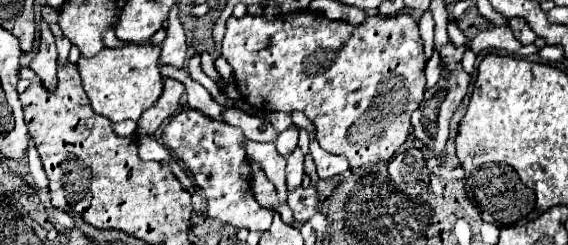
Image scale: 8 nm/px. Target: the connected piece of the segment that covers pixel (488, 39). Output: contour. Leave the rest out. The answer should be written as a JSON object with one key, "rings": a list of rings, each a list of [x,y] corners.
{"rings":[[[502,25],[502,27],[492,27],[486,31],[480,31],[474,39],[468,41],[468,47],[476,53],[480,53],[488,47],[498,47],[498,49],[506,49],[510,53],[516,53],[522,47],[522,43],[512,35],[508,25]]]}

